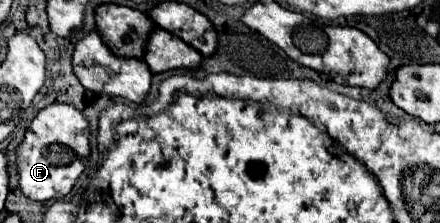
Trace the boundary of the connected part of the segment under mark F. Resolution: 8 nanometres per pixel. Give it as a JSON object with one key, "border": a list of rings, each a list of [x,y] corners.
{"border":[[[50,104],[42,108],[24,132],[16,148],[18,186],[24,196],[32,200],[60,200],[64,198],[84,170],[84,158],[90,154],[88,120],[74,106]]]}

